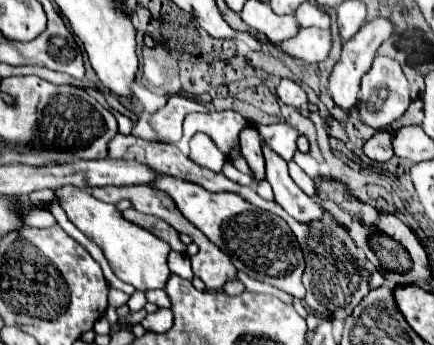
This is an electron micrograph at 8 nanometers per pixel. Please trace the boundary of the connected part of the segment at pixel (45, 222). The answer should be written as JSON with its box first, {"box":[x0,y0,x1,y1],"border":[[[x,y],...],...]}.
{"box":[25,207,57,227],"border":[[[27,207],[27,211],[25,211],[25,225],[35,225],[35,227],[53,227],[53,225],[57,225],[57,221],[55,221],[55,217],[53,217],[49,211]]]}

